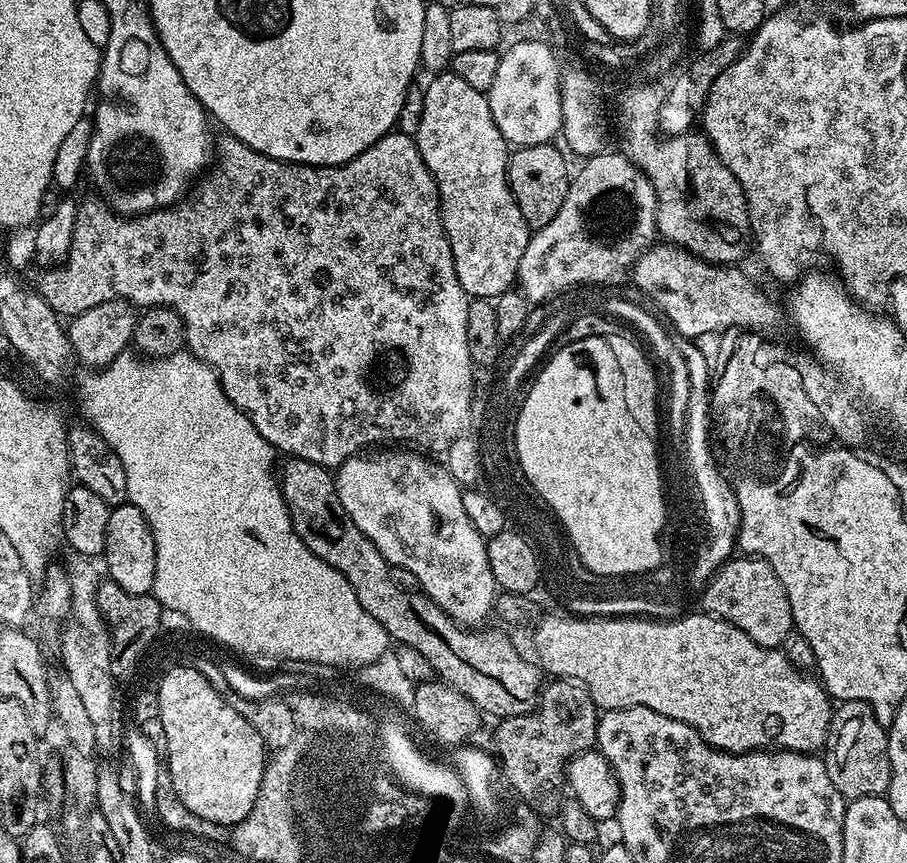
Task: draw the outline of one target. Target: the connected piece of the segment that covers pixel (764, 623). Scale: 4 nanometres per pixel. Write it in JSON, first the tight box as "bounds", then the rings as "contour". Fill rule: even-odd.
{"bounds":[699,555,794,648],"contour":[[[745,555],[733,558],[717,569],[703,586],[704,597],[699,607],[709,616],[718,616],[738,626],[738,630],[758,642],[758,646],[780,648],[794,630],[790,598],[786,598],[786,590],[782,582],[778,582],[778,574],[774,574],[765,560]]]}

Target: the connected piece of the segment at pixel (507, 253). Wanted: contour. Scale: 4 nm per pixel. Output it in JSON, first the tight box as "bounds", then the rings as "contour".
{"bounds":[414,70,530,298],"contour":[[[451,70],[433,75],[430,80],[424,88],[425,106],[414,139],[440,195],[442,226],[450,242],[454,270],[462,290],[469,298],[495,298],[517,283],[516,271],[530,235],[522,210],[518,210],[518,202],[514,202],[514,194],[508,185],[510,145],[502,138],[494,114],[490,114],[485,93],[474,90],[474,86],[468,85]]]}

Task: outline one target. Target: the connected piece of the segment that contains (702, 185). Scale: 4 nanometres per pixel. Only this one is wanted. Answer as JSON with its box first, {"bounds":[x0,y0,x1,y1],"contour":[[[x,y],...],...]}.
{"bounds":[620,82,750,266],"contour":[[[640,82],[637,88],[632,88],[620,100],[620,128],[624,131],[624,148],[622,147],[623,155],[627,156],[641,172],[646,174],[648,181],[654,186],[656,191],[656,230],[657,233],[667,243],[677,245],[684,248],[690,254],[694,254],[699,260],[705,260],[711,264],[726,264],[736,266],[741,263],[740,259],[748,252],[748,242],[750,246],[750,229],[748,220],[748,202],[744,197],[742,186],[739,185],[737,178],[722,162],[722,158],[718,158],[718,154],[712,148],[712,143],[708,137],[696,130],[689,130],[680,136],[660,135],[658,134],[658,125],[660,122],[660,104],[664,101],[664,92],[661,89],[656,89],[657,85],[652,82]]]}

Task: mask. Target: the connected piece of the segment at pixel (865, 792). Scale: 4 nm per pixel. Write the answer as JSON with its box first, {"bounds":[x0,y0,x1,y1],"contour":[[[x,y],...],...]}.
{"bounds":[822,700,890,801],"contour":[[[846,700],[835,705],[830,722],[828,737],[822,749],[822,759],[826,766],[826,774],[830,774],[830,782],[842,794],[845,801],[858,798],[884,796],[890,786],[890,754],[888,753],[888,734],[885,725],[878,722],[874,710],[866,702]]]}

